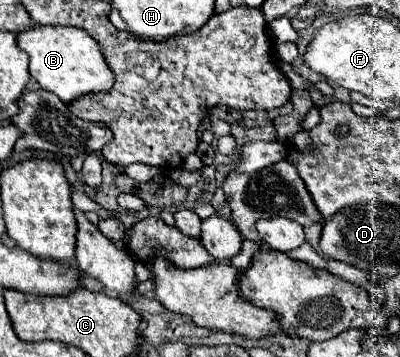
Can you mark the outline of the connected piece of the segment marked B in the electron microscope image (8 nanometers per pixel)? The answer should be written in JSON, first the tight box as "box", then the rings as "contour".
{"box":[17,27,115,103],"contour":[[[33,27],[17,35],[17,45],[29,55],[29,73],[37,79],[41,89],[55,93],[63,103],[79,99],[79,95],[97,95],[111,91],[115,75],[103,59],[95,39],[77,27]]]}

